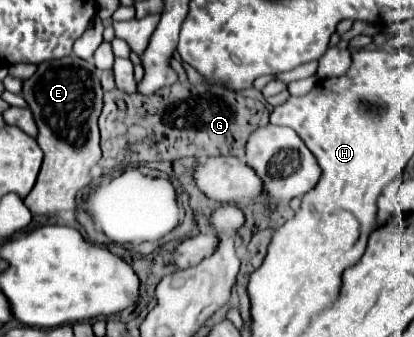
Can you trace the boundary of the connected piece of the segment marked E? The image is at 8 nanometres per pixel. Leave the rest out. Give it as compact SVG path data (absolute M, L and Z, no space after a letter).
M74 55L44 61L36 73L24 81L24 99L28 101L38 125L38 145L44 151L44 163L38 181L24 199L32 215L52 215L58 211L76 211L76 193L92 185L92 167L102 157L98 117L102 113L102 87L98 69Z

